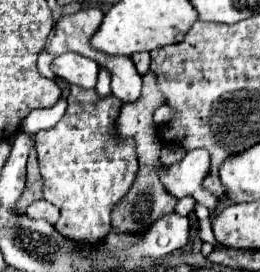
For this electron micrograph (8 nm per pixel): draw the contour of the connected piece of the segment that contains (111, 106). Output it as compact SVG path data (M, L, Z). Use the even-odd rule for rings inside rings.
M72 86L68 94L68 108L62 120L54 128L40 130L34 136L40 174L44 178L44 200L60 208L60 220L54 224L54 228L64 236L70 236L72 240L98 242L108 234L110 212L114 204L128 192L138 172L134 140L122 140L118 138L118 132L114 132L114 120L118 118L120 108L122 108L122 102L116 96L98 98L96 90L84 90L84 88Z

